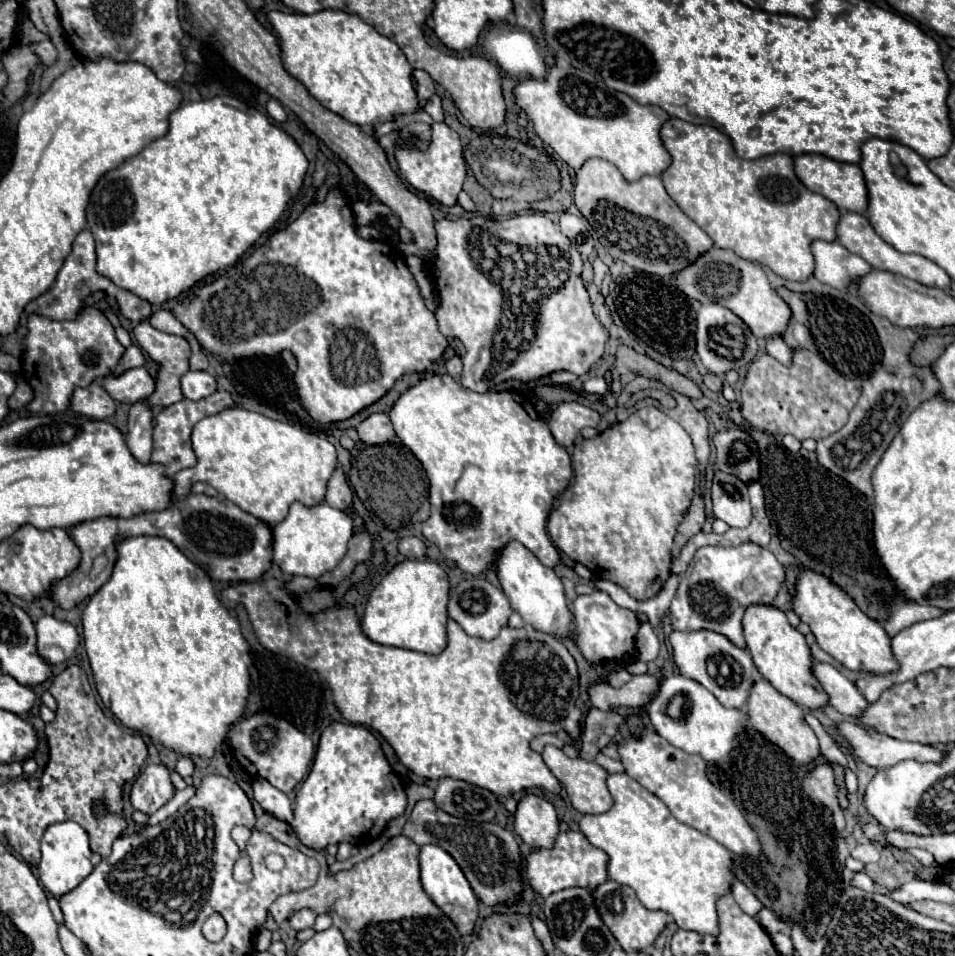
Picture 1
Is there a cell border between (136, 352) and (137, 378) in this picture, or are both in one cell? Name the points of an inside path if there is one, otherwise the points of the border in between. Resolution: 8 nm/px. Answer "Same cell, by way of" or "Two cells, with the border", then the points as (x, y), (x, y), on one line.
Two cells, with the border (112, 374), (114, 377), (119, 377), (120, 375), (126, 373), (126, 371), (135, 369), (136, 367), (147, 366)

